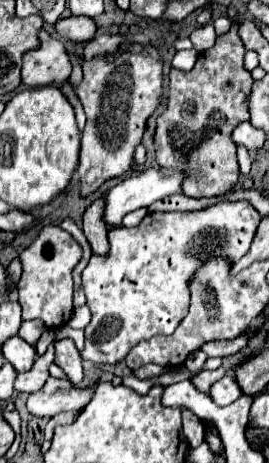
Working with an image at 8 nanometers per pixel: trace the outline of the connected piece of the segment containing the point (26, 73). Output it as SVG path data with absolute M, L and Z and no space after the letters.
M44 28L38 32L38 38L40 46L24 54L22 82L32 88L64 82L72 72L72 58L66 46Z

